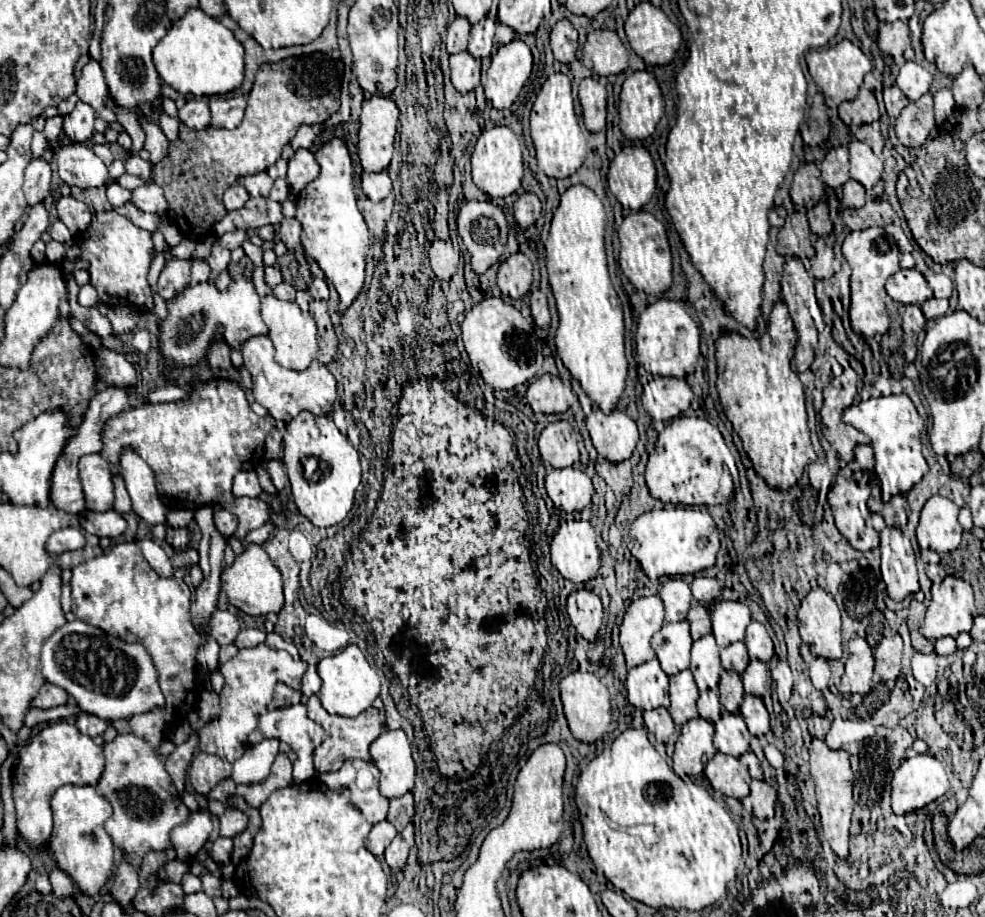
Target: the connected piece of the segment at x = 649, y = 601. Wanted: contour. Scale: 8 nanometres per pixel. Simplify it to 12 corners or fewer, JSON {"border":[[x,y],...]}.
{"border":[[661,597],[633,601],[621,623],[627,667],[655,657],[663,627]]}

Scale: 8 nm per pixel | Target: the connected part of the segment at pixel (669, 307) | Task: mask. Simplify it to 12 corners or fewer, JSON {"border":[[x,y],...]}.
{"border":[[675,299],[647,305],[637,321],[639,363],[687,377],[699,327]]}

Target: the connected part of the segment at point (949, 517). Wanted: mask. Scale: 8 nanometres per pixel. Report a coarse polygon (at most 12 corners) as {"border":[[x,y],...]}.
{"border":[[933,495],[917,525],[921,549],[953,551],[959,507]]}

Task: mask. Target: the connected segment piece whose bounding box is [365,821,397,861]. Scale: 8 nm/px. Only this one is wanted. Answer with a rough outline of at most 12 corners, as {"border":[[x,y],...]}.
{"border":[[389,821],[373,825],[365,839],[367,847],[383,861],[385,847],[397,829]]}

